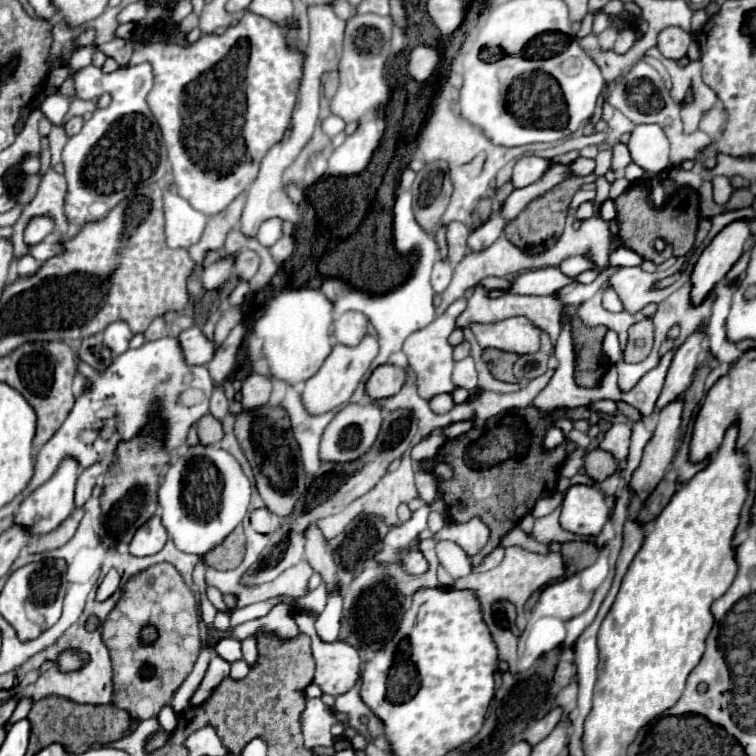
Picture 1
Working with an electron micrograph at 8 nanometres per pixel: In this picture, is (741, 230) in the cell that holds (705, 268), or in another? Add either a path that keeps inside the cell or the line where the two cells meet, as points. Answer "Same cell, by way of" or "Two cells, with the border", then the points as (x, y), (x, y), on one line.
Same cell, by way of (705, 266)

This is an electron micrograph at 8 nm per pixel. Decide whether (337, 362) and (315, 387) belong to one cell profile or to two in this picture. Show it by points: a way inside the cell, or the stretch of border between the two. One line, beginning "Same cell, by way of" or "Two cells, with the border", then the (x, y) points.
Same cell, by way of (326, 375)

